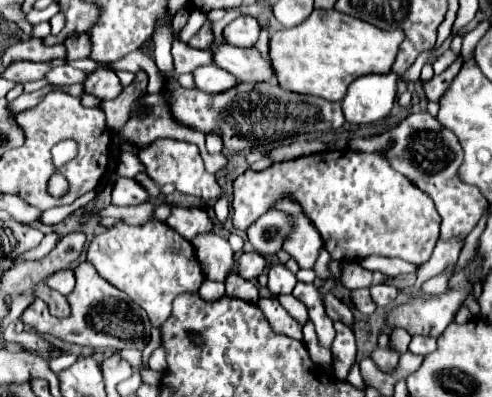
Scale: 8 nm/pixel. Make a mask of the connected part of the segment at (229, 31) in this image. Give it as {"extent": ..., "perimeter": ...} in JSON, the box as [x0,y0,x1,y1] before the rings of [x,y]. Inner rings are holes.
{"extent":[223,16,259,48],"perimeter":[[[239,16],[237,20],[233,20],[231,24],[225,26],[223,36],[229,44],[233,46],[241,46],[241,48],[251,48],[255,46],[257,38],[259,38],[259,22],[251,16]]]}

